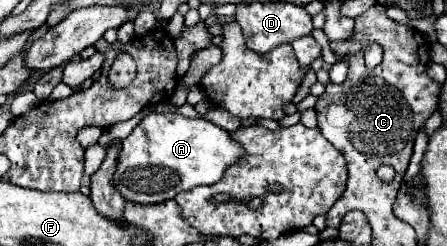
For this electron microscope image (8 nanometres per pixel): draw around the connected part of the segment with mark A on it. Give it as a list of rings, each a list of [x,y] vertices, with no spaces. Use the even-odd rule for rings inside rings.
[[[180,113],[146,115],[134,127],[134,131],[126,139],[120,141],[120,145],[122,145],[122,149],[118,155],[112,185],[126,201],[132,201],[136,205],[162,203],[166,199],[174,199],[176,195],[180,195],[184,191],[190,191],[192,187],[214,185],[216,181],[220,181],[224,177],[224,171],[228,167],[232,167],[236,161],[240,161],[244,157],[244,147],[240,147],[240,143],[236,139],[232,139],[232,135],[226,129],[222,129],[220,125],[216,125],[204,117],[188,119]]]

